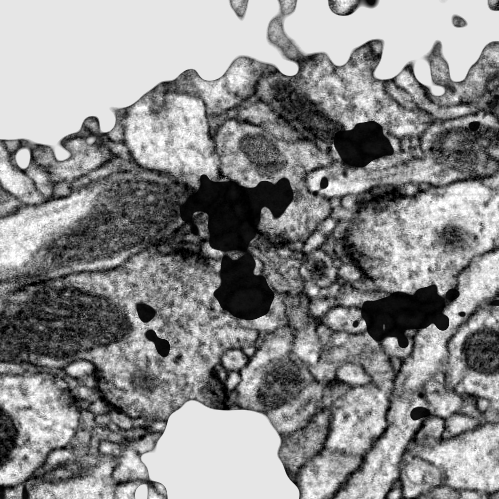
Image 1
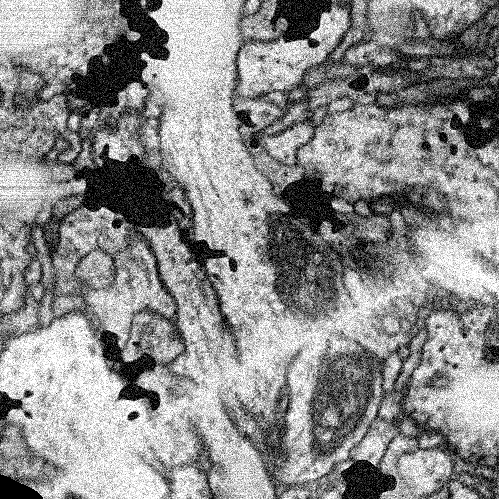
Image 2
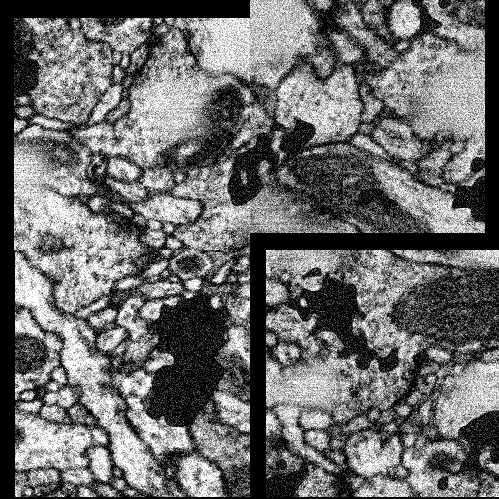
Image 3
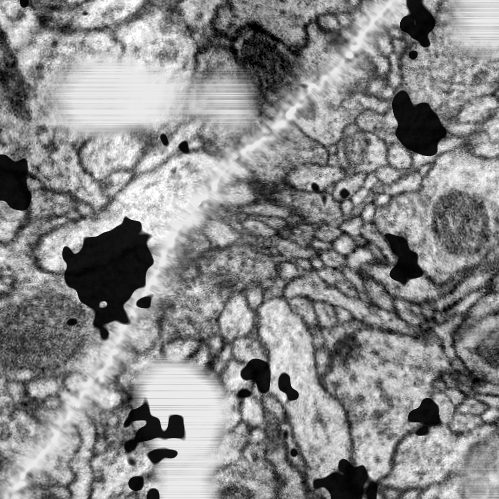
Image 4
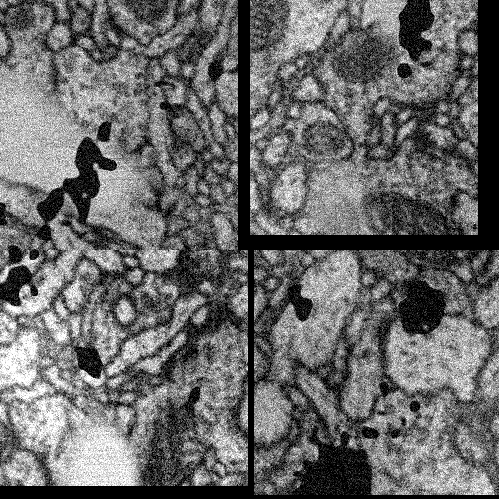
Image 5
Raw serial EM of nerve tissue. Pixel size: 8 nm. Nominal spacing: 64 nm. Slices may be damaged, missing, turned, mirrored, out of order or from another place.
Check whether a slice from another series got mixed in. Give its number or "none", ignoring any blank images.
2

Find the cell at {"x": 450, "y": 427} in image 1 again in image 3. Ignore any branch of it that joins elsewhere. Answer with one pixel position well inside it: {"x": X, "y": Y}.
{"x": 51, "y": 412}

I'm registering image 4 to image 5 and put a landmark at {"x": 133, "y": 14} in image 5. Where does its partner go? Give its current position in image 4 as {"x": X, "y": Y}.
{"x": 487, "y": 361}

